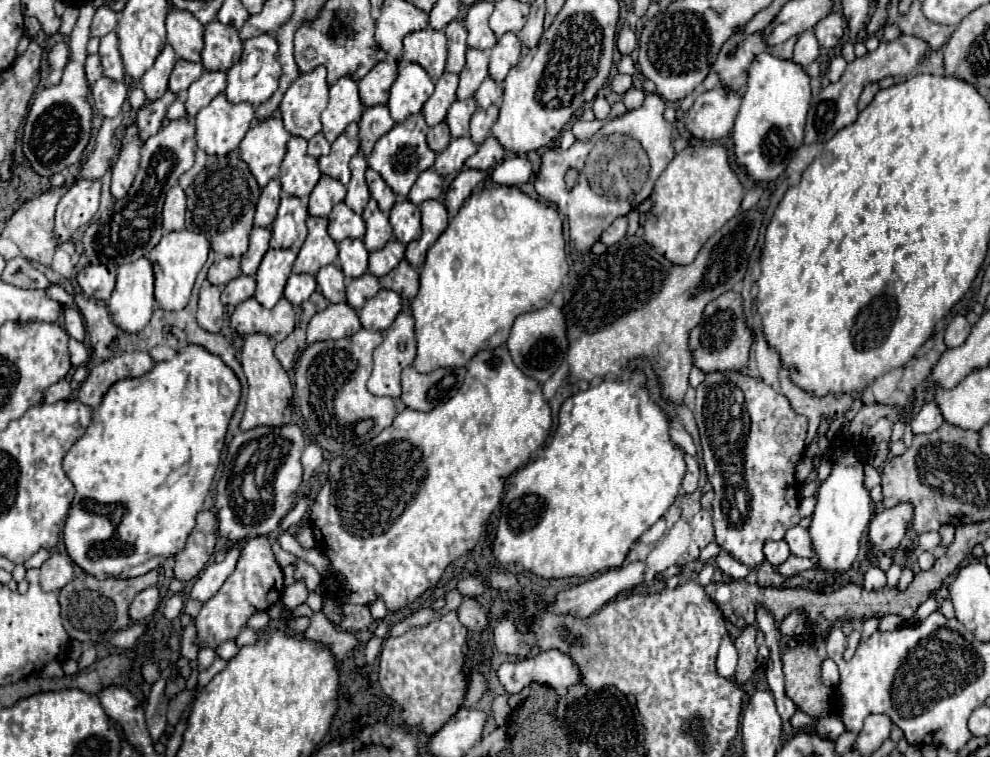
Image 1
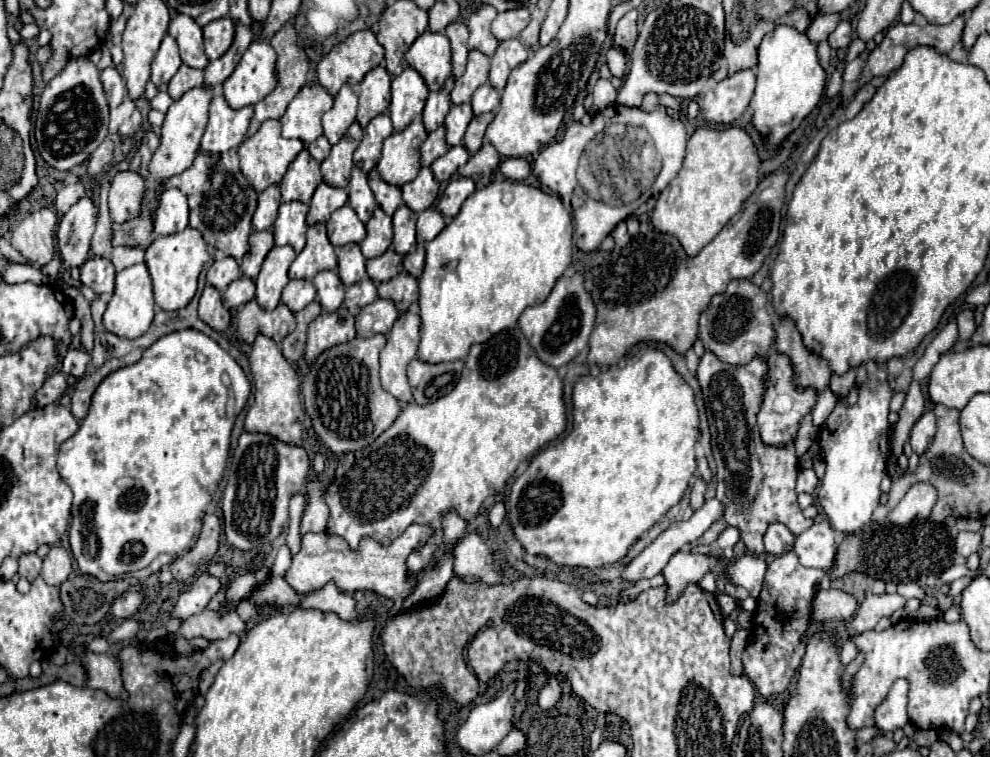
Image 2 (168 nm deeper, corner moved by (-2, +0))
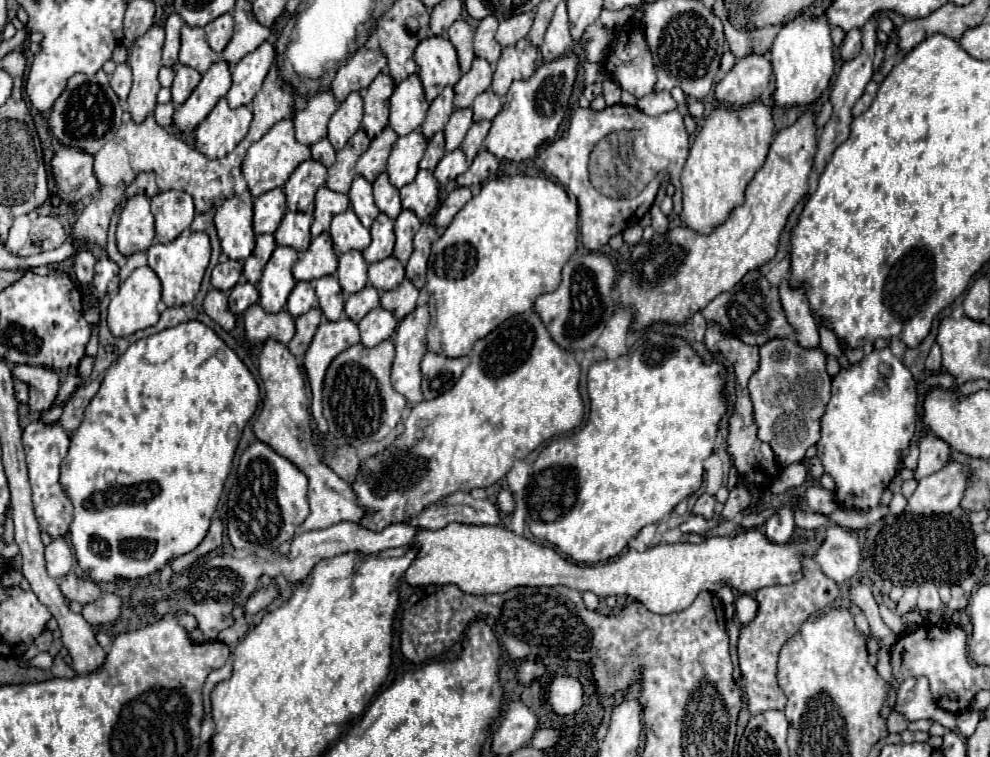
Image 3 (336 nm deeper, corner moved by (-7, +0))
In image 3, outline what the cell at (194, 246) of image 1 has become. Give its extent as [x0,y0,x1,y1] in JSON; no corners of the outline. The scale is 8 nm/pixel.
[147,230,211,308]

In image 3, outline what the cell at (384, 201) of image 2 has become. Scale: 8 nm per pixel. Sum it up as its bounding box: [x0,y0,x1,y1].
[373,172,401,220]

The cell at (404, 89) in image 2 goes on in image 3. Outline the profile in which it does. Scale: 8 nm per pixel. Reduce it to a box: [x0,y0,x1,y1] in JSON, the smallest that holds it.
[389,74,429,136]

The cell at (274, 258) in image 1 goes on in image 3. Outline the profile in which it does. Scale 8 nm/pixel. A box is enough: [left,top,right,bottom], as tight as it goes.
[259,246,297,312]

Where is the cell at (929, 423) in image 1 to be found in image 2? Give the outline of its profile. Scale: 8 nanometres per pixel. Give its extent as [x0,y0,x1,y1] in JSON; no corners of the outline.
[910,412,936,456]

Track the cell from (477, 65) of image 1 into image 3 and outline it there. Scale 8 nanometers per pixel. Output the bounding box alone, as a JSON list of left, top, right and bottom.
[455,58,493,108]

